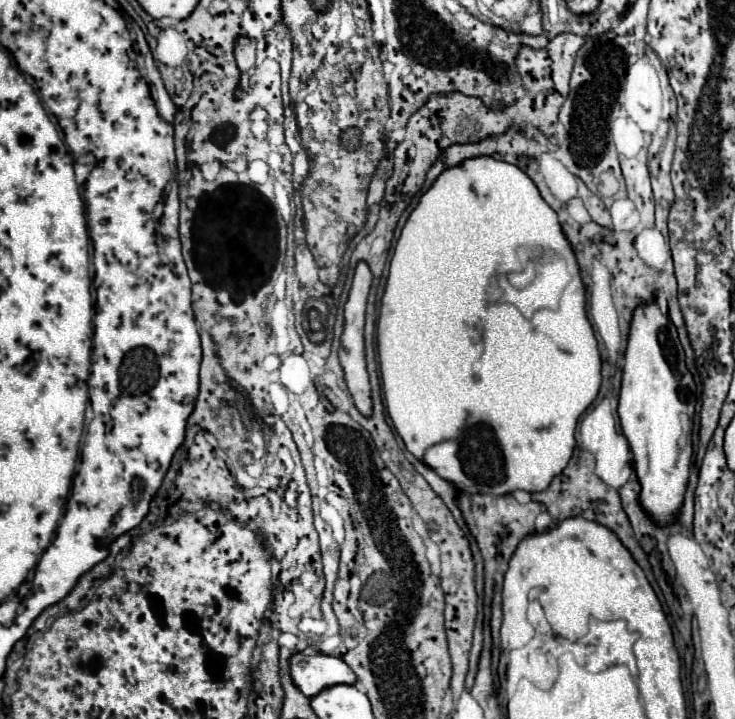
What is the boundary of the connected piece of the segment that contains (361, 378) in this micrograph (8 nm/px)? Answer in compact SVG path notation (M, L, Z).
M359 261L355 267L349 299L345 303L345 323L343 323L343 335L341 335L341 347L339 347L339 363L345 371L345 381L349 387L349 393L353 395L355 407L363 415L371 415L371 387L369 387L369 375L365 367L365 345L364 345L364 326L365 326L365 307L367 307L367 295L371 287L371 269L365 261Z

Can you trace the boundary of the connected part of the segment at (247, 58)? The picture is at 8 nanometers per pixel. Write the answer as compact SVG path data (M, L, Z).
M245 39L239 45L235 45L235 61L241 75L245 75L245 67L251 67L255 63L255 41Z

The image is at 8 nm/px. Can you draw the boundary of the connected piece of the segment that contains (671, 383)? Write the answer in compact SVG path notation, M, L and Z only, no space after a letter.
M657 297L639 303L631 315L617 413L641 481L641 505L657 523L673 521L683 503L693 455L691 429L697 403L695 391L697 387L685 365L685 351L673 321L661 311Z

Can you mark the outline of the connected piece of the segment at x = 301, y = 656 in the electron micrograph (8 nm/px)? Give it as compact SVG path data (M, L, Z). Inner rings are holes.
M295 653L289 661L289 673L297 689L313 697L321 689L339 685L339 683L355 683L357 677L349 669L349 665L333 655L305 655L305 653Z

